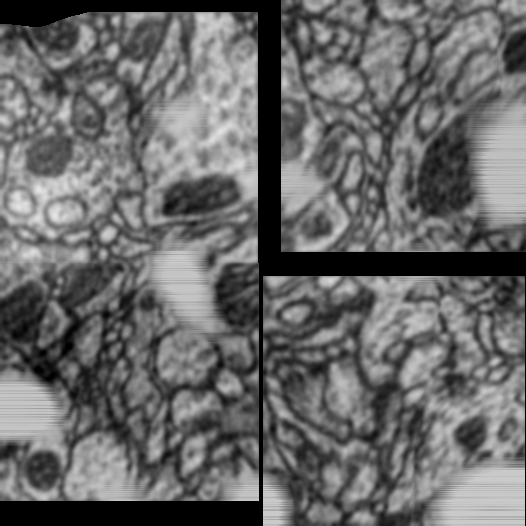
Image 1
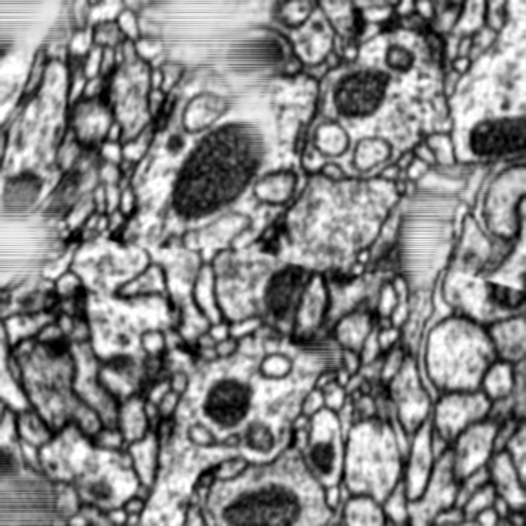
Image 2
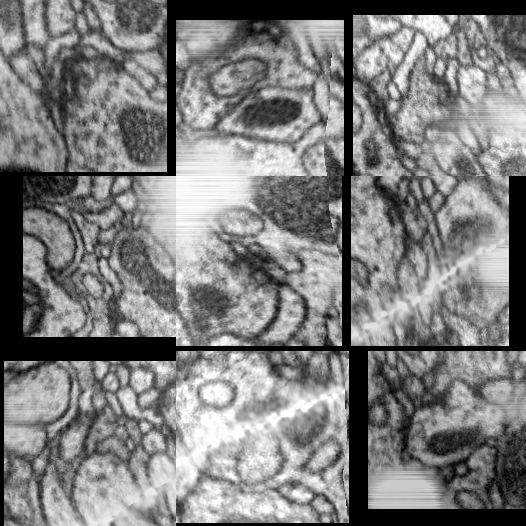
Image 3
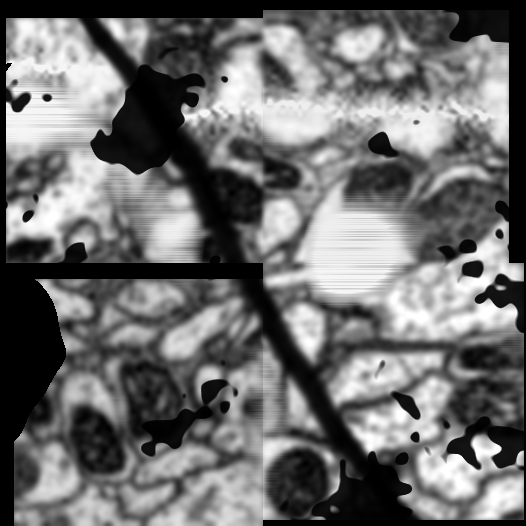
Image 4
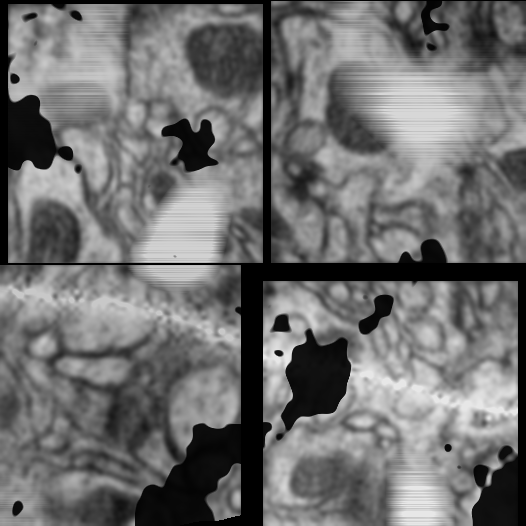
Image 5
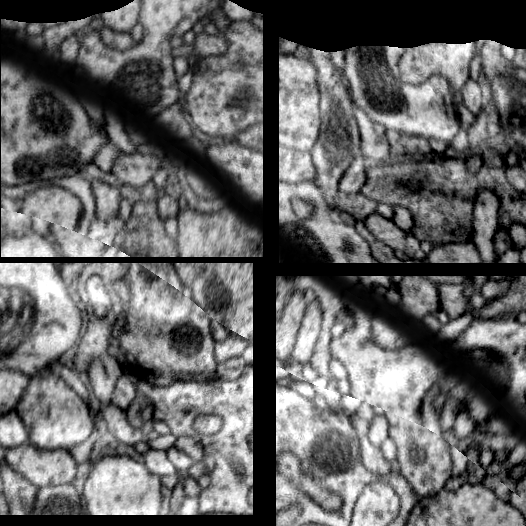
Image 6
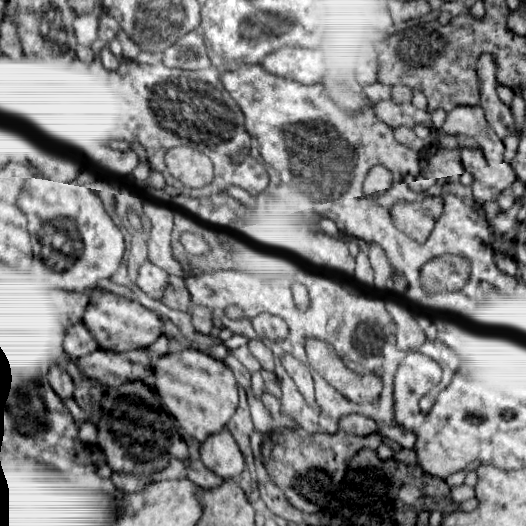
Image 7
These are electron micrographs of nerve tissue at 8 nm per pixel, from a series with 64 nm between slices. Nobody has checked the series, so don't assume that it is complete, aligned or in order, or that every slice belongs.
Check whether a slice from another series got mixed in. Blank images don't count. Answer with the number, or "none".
4

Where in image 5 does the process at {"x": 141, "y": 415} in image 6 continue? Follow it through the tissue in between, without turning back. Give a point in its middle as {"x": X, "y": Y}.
{"x": 178, "y": 291}

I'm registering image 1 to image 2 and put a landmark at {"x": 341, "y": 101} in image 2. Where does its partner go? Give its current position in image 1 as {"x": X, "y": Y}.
{"x": 28, "y": 163}

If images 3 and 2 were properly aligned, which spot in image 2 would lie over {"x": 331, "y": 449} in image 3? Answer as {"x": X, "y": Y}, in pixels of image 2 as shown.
{"x": 197, "y": 430}

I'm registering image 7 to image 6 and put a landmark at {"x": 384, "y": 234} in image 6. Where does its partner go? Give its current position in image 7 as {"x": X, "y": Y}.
{"x": 402, "y": 115}

